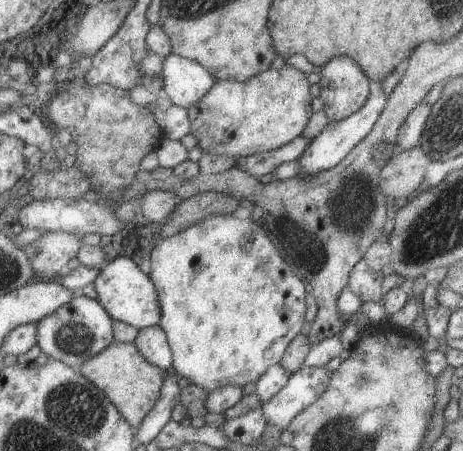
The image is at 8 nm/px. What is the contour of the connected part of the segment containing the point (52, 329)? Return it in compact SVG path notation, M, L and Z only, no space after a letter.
M80 293L72 299L72 302L62 305L56 312L45 316L39 320L38 325L38 342L40 348L49 357L65 362L70 366L78 368L86 360L91 359L98 353L105 351L106 348L114 342L114 324L115 318L105 309L105 306L98 298L92 299Z

